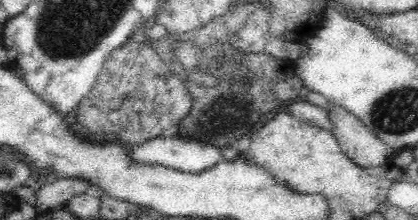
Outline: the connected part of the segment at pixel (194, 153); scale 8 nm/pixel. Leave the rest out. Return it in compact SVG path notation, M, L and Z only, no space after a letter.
M155 137L131 148L129 154L140 166L163 166L178 172L201 173L223 160L221 148L187 137Z

